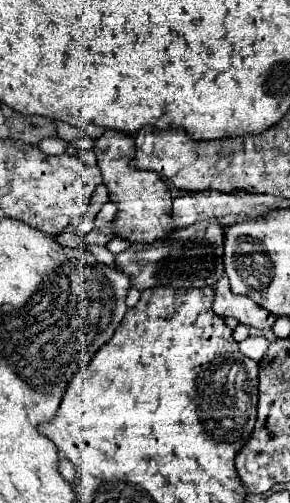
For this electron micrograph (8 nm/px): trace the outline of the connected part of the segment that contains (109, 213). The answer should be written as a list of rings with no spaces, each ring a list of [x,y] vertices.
[[[107,201],[107,203],[101,207],[101,211],[97,213],[97,217],[95,217],[95,227],[99,229],[99,227],[109,225],[109,223],[115,219],[115,215],[117,215],[117,203]]]

